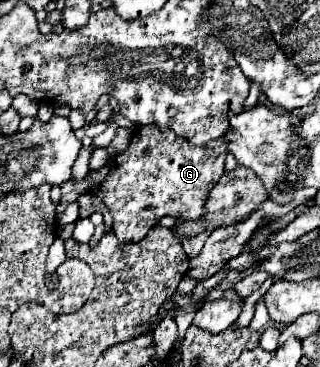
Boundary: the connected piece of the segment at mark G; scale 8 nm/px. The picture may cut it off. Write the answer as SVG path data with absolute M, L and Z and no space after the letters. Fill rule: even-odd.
M137 126L125 152L111 156L103 168L89 172L83 182L63 182L61 202L73 202L81 192L95 192L111 210L119 240L139 242L161 216L195 220L203 214L207 192L223 174L225 154L225 138L195 146L171 130L161 132L153 126Z

